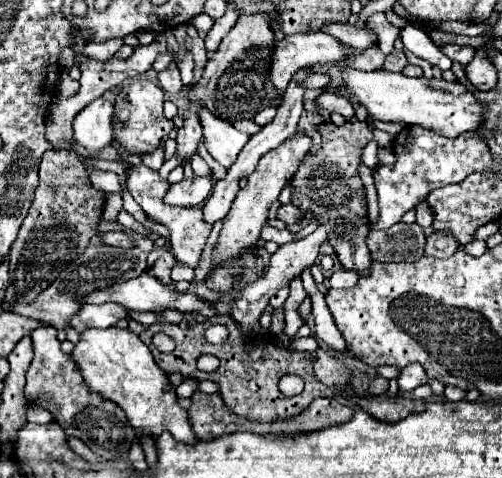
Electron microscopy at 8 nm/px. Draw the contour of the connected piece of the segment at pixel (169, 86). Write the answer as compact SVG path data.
M175 61L171 63L171 67L167 71L159 73L159 85L167 93L181 93L183 83L181 83L181 77L179 77L179 69L175 67Z

